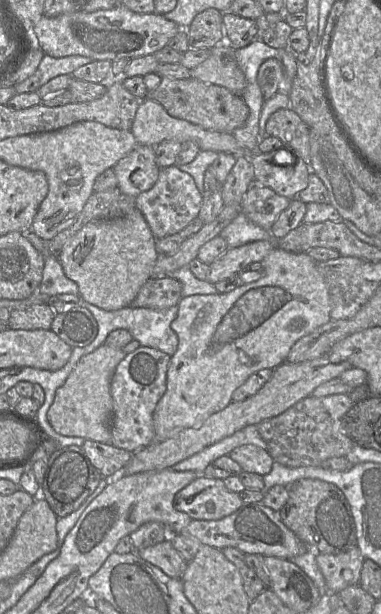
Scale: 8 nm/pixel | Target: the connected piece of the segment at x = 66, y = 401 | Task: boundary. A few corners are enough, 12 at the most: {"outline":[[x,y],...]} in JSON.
{"outline":[[126,355],[79,359],[47,412],[57,433],[111,443],[111,380]]}

